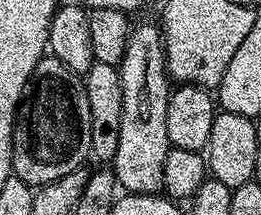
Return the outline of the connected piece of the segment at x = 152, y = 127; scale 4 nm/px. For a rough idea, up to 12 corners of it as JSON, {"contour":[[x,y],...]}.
{"contour":[[130,30],[119,63],[126,193],[163,192],[172,81],[162,30]]}

